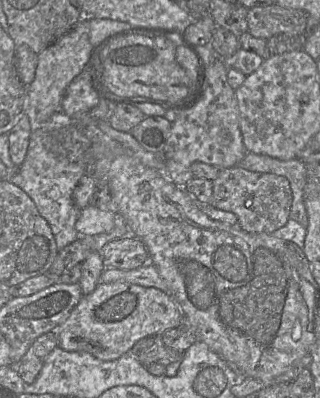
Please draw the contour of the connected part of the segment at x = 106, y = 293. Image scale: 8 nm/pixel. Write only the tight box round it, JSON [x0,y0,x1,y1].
[56,282,184,361]

